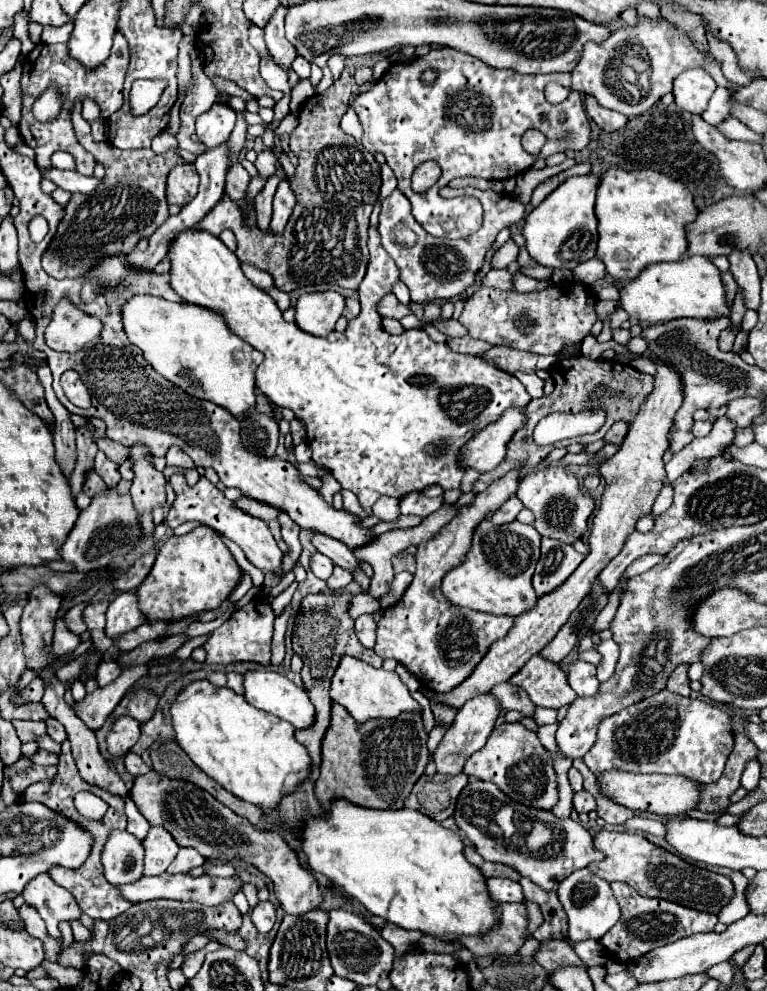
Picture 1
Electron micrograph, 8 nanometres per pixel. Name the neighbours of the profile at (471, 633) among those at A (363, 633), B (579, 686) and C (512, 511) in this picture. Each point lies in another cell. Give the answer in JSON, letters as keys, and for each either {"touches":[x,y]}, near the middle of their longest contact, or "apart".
{"A":{"touches":[376,635]},"B":"apart","C":{"touches":[501,506]}}

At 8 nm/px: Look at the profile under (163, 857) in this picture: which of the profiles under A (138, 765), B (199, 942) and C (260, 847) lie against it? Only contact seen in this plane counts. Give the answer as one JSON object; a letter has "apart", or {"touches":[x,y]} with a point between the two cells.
{"A":"apart","B":"apart","C":{"touches":[169,833]}}

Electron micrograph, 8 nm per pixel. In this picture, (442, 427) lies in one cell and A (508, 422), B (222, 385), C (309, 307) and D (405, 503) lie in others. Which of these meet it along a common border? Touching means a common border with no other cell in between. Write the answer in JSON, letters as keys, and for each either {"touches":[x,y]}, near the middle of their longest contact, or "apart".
{"A":{"touches":[480,431]},"B":{"touches":[233,333]},"C":{"touches":[311,333]},"D":{"touches":[409,493]}}

